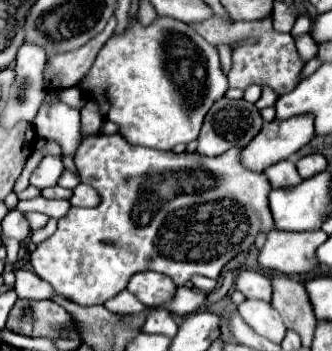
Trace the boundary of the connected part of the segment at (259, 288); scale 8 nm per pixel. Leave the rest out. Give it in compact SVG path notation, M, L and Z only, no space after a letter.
M241 270L235 278L235 290L243 292L245 298L259 298L271 302L271 282L257 270Z

